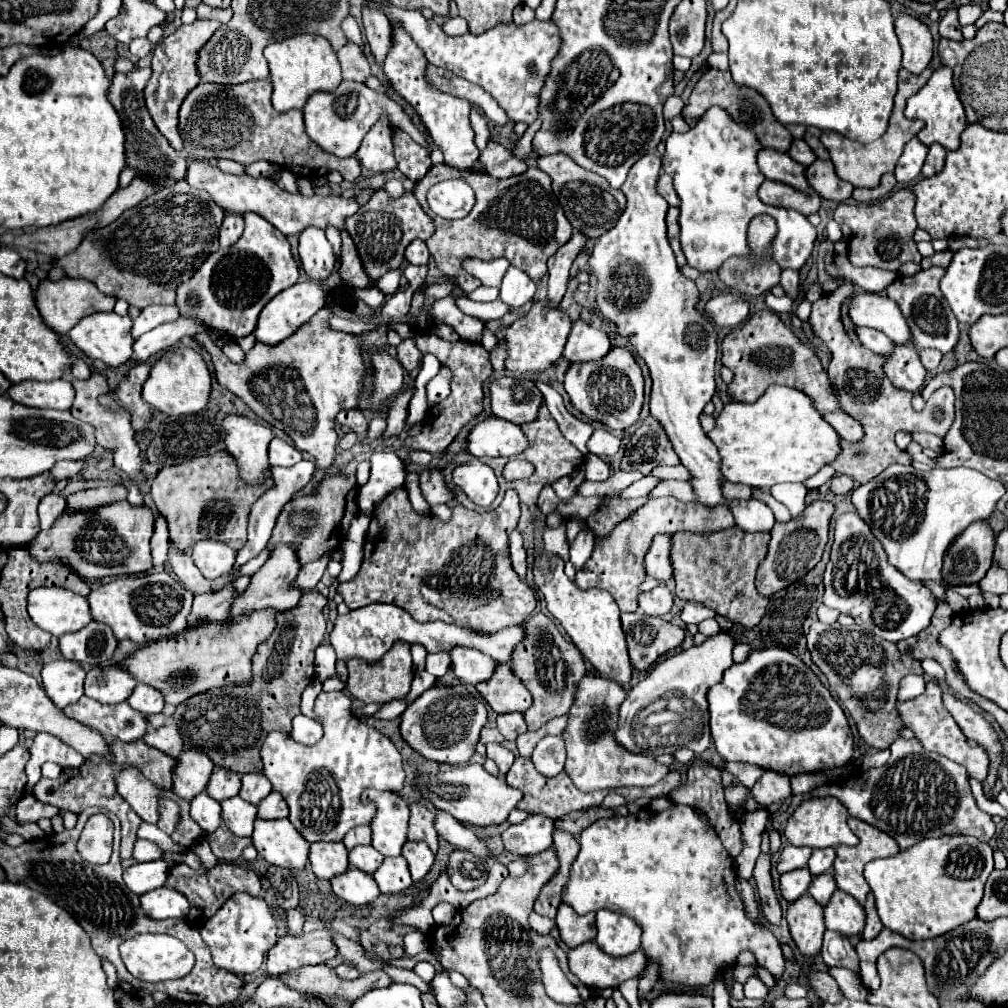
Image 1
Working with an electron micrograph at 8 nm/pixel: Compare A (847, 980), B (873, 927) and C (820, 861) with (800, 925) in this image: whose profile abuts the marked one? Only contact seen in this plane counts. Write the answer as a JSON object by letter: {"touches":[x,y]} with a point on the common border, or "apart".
{"A":"apart","B":"apart","C":"apart"}

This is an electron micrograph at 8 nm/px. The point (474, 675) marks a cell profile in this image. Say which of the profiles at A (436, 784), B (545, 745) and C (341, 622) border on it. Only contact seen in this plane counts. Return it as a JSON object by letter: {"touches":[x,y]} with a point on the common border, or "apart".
{"A":"apart","B":"apart","C":{"touches":[477,650]}}

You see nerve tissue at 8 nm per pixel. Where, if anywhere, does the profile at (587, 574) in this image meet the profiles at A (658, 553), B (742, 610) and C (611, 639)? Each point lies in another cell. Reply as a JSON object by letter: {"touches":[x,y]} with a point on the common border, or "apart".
{"A":{"touches":[649,549]},"B":{"touches":[703,534]},"C":{"touches":[603,590]}}

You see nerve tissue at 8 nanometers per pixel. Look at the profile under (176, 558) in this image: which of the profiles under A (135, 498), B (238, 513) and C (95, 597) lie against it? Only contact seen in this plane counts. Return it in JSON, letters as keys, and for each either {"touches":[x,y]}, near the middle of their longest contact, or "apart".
{"A":"apart","B":{"touches":[176,545]},"C":{"touches":[181,581]}}

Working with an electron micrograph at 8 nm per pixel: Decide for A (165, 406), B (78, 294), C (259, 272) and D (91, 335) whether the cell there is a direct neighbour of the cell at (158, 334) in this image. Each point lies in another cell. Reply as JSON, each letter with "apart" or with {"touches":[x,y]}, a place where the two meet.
{"A":{"touches":[164,351]},"B":"apart","C":{"touches":[193,319]},"D":{"touches":[131,352]}}

